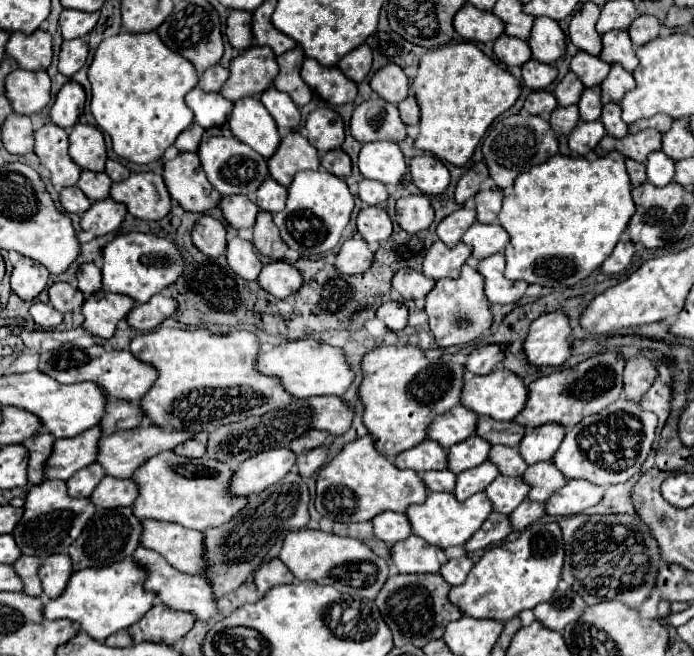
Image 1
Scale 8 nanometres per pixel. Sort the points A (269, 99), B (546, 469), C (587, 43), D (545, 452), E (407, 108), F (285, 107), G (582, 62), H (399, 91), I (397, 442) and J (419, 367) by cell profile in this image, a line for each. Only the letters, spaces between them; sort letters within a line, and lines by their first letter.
A F
B
C
D
E
G
H
I J

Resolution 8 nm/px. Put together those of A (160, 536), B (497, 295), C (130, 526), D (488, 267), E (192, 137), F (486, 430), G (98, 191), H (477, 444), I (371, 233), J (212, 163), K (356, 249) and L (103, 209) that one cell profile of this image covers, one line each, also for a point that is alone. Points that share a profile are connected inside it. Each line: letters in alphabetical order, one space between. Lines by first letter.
A
B D
C
E
F
G
H
I
J
K
L

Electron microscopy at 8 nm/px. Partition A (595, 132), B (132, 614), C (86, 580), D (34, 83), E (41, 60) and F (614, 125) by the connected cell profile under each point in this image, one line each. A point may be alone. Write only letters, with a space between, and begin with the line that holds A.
A
B C
D
E
F

